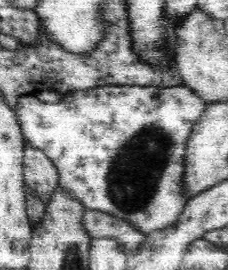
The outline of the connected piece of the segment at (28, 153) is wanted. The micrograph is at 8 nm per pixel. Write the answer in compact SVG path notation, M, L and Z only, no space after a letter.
M27 143L24 151L24 183L26 193L36 194L44 205L50 194L58 187L58 170L46 153Z

